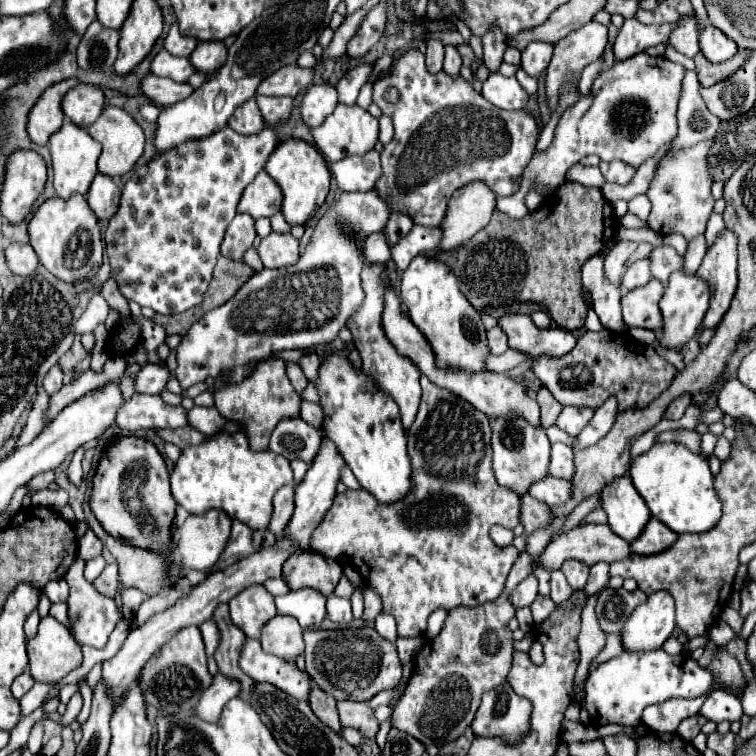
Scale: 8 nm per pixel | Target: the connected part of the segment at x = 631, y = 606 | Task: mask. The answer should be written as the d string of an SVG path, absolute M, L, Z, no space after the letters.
M605 588L595 606L601 630L605 634L619 634L621 628L625 626L625 620L631 616L631 612L645 600L647 594L641 590L627 592L625 588L619 590Z

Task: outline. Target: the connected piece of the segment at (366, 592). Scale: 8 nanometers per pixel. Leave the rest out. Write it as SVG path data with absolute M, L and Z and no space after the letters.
M361 586L361 588L363 588L363 600L365 600L365 612L361 620L365 624L373 624L377 614L381 612L381 598L375 592L371 592L367 586Z

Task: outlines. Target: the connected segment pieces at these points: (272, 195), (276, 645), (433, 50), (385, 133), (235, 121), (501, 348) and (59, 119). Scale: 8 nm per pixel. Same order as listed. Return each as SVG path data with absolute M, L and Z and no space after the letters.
M261 170L255 180L245 188L237 212L251 214L253 218L261 216L273 216L281 210L281 190L279 186L267 176L265 170Z
M277 614L261 630L261 646L265 652L277 654L285 660L295 660L303 652L303 628L293 616Z
M437 40L427 42L425 62L427 62L429 72L433 72L433 74L441 72L441 66L443 66L443 44L441 42L437 42Z
M381 116L379 118L379 142L389 144L389 140L393 140L393 124L387 116Z
M247 100L245 104L241 104L241 108L237 108L233 112L233 116L229 118L229 128L233 128L239 134L257 134L263 130L263 116L255 104L255 100Z
M499 326L487 330L487 338L489 338L489 348L491 348L491 352L493 352L495 356L503 354L503 352L507 350L507 346L509 346L509 344L507 344L507 338L505 338L505 332L501 332Z
M75 78L57 82L37 98L35 106L27 116L27 134L35 144L45 146L49 136L61 128L65 118L61 110L61 98L67 94L67 90L71 90L77 84L79 82Z

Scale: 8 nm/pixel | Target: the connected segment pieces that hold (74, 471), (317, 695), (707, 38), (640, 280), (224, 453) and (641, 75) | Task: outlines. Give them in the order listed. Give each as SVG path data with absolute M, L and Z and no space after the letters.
M79 448L79 450L75 451L72 461L68 467L68 477L70 481L77 487L79 487L84 481L84 473L83 470L81 469L82 459L83 450Z
M313 684L311 694L309 694L309 706L323 724L333 728L333 732L337 732L337 734L343 732L343 726L341 726L339 716L337 716L337 702L333 700L333 696L327 696L325 692L321 692L315 684Z
M705 24L701 34L699 34L699 48L703 52L703 56L709 62L725 62L731 56L737 54L737 44L733 40L729 40L721 30L717 30L713 24Z
M649 258L645 260L637 260L623 276L623 286L627 290L633 290L633 288L639 288L639 286L645 286L653 276L649 274Z
M241 432L219 434L213 440L189 446L183 450L179 462L171 472L171 492L179 506L185 510L211 510L221 508L231 518L249 524L249 528L265 530L273 514L273 494L293 480L289 460L267 452L249 450L247 436Z
M647 52L615 62L609 72L597 76L591 96L581 98L561 116L549 152L535 152L521 174L521 188L513 192L513 196L497 198L497 210L509 218L523 218L529 212L525 206L525 196L529 192L537 186L553 192L565 182L567 168L589 154L595 154L605 162L621 160L639 168L649 156L653 156L653 152L669 144L677 134L675 116L683 74L685 68L681 64L669 62L661 56L649 56Z

